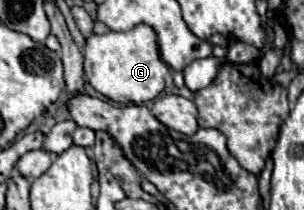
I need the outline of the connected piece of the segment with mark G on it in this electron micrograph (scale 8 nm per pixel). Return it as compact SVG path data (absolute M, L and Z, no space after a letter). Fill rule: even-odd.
M136 25L130 31L110 31L106 35L92 35L84 47L84 75L86 81L104 97L128 105L146 103L164 91L164 77L168 65L160 59L156 33L148 25Z

